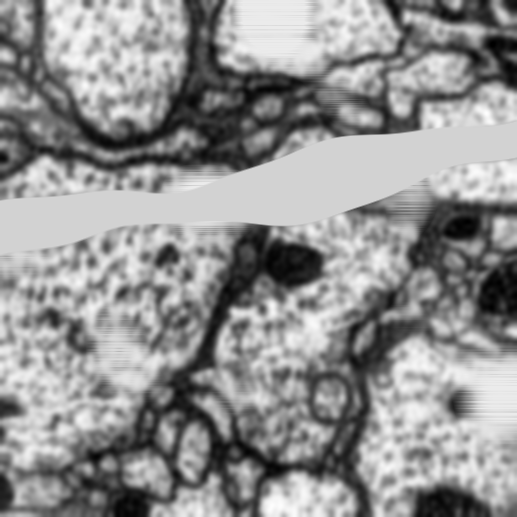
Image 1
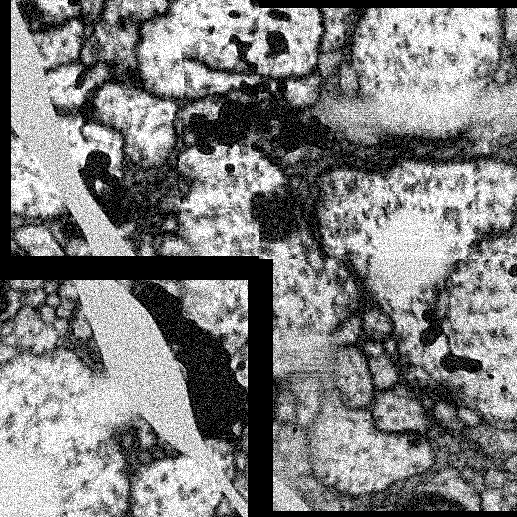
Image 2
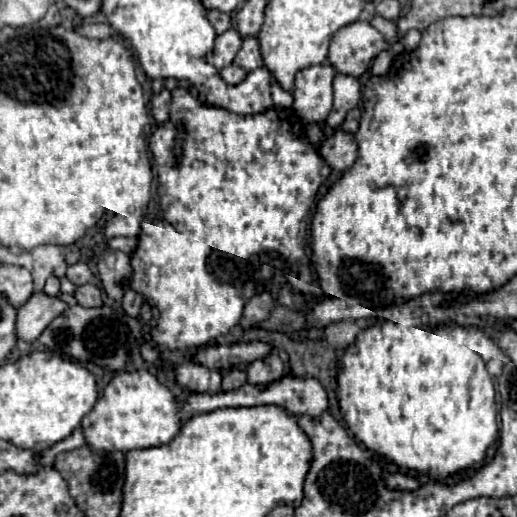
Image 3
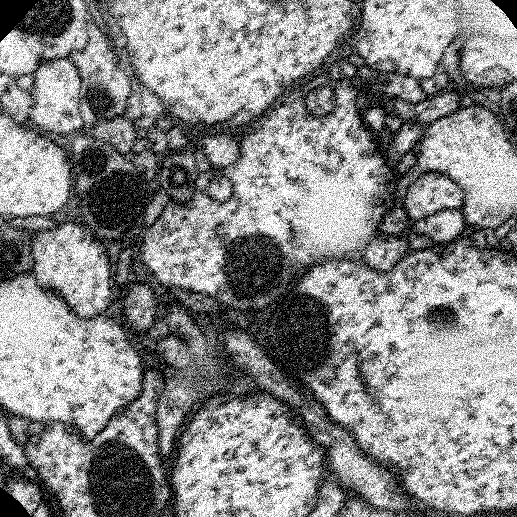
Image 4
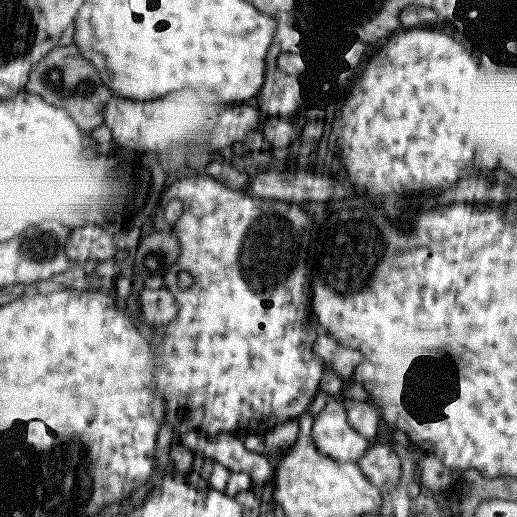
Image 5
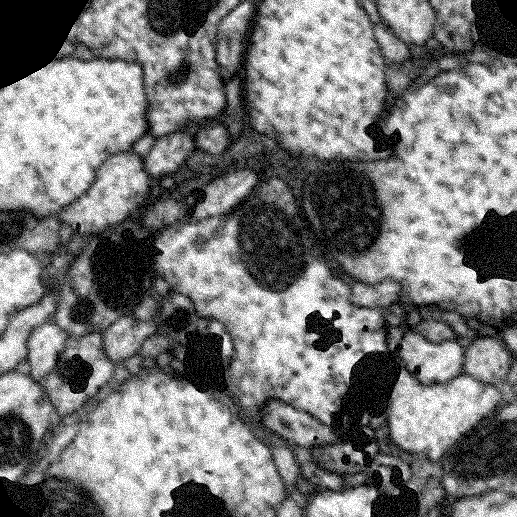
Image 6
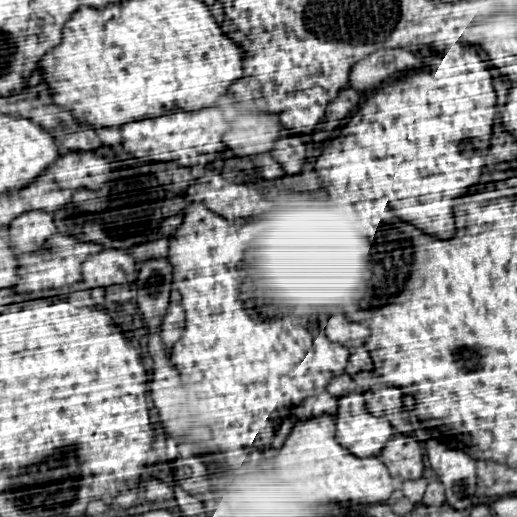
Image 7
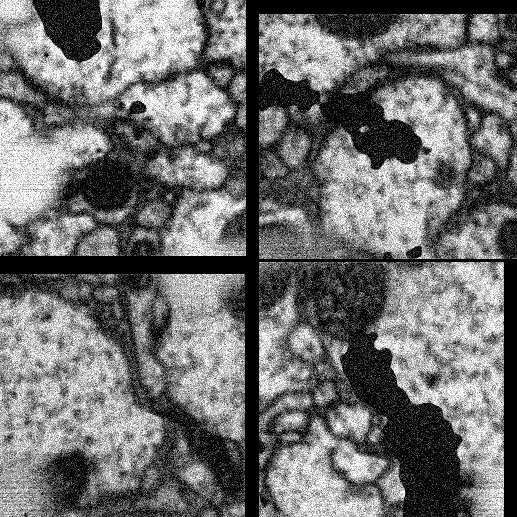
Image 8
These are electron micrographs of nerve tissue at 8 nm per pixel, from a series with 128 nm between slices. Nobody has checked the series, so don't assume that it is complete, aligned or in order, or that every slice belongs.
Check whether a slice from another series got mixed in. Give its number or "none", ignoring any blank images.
none

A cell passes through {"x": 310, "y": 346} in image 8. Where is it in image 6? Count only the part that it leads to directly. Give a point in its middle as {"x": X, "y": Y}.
{"x": 382, "y": 295}

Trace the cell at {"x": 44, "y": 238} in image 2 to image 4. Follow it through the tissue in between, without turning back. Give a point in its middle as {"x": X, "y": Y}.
{"x": 119, "y": 133}

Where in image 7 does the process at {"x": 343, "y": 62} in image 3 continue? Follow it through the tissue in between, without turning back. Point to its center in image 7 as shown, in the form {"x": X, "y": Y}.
{"x": 403, "y": 456}

